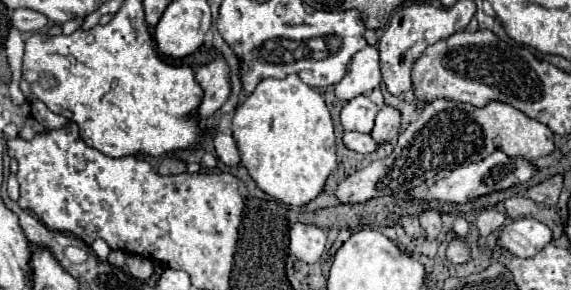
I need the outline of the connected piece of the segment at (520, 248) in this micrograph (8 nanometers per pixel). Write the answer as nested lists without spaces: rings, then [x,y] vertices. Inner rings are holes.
[[[521,217],[503,225],[497,237],[499,251],[521,259],[535,257],[547,243],[551,243],[551,229],[533,217]]]

